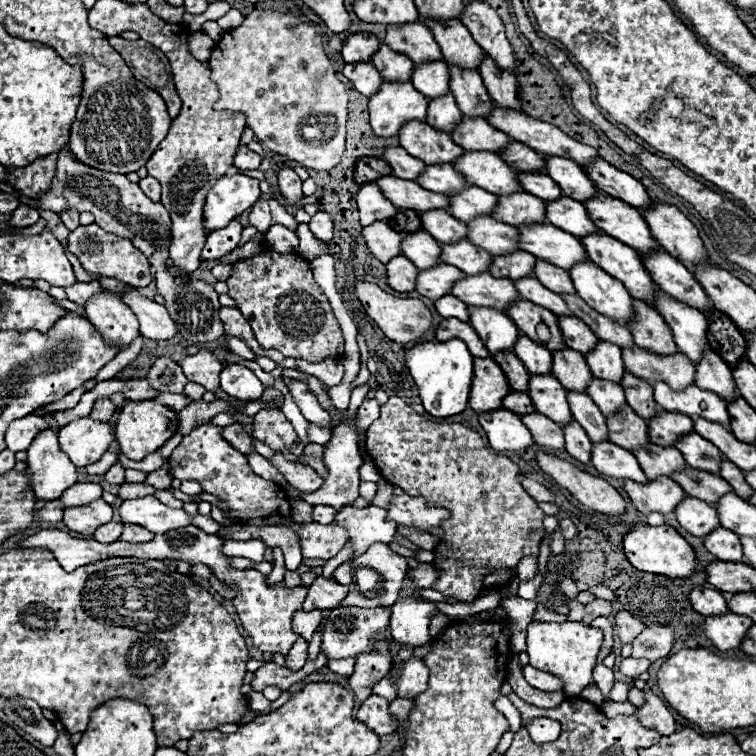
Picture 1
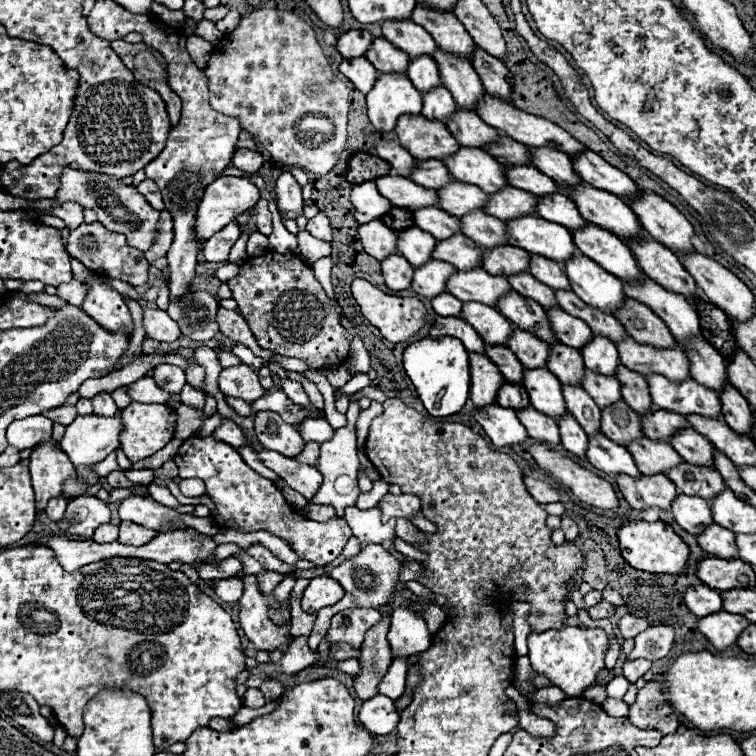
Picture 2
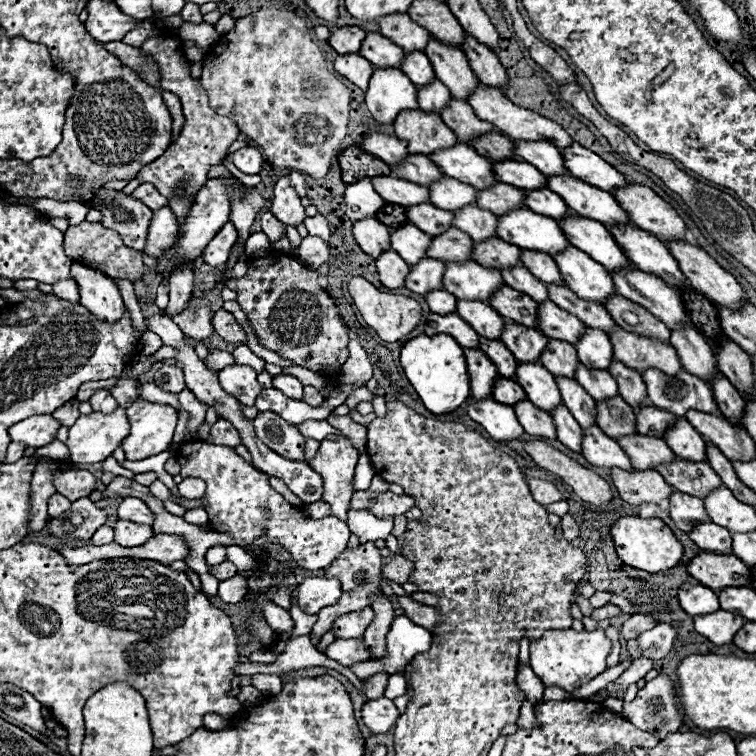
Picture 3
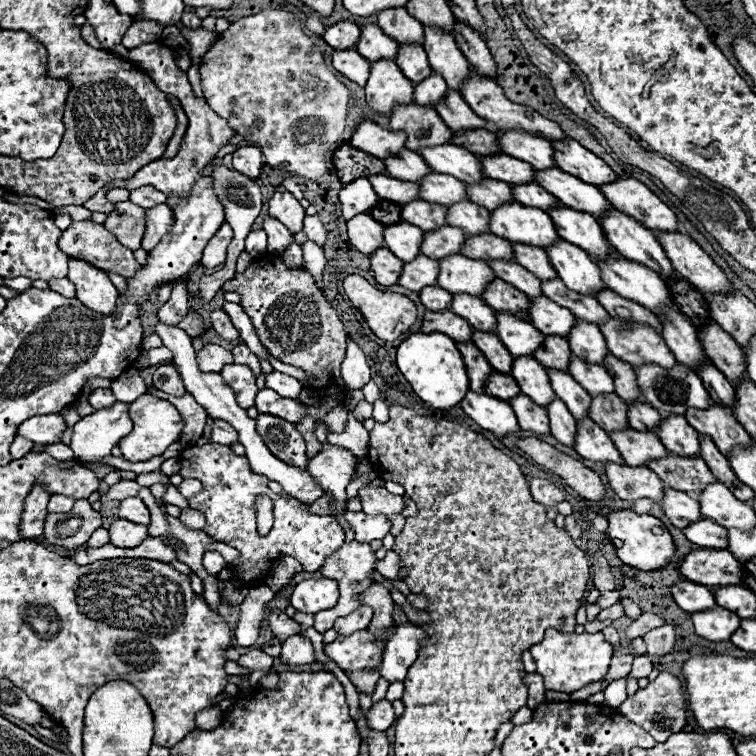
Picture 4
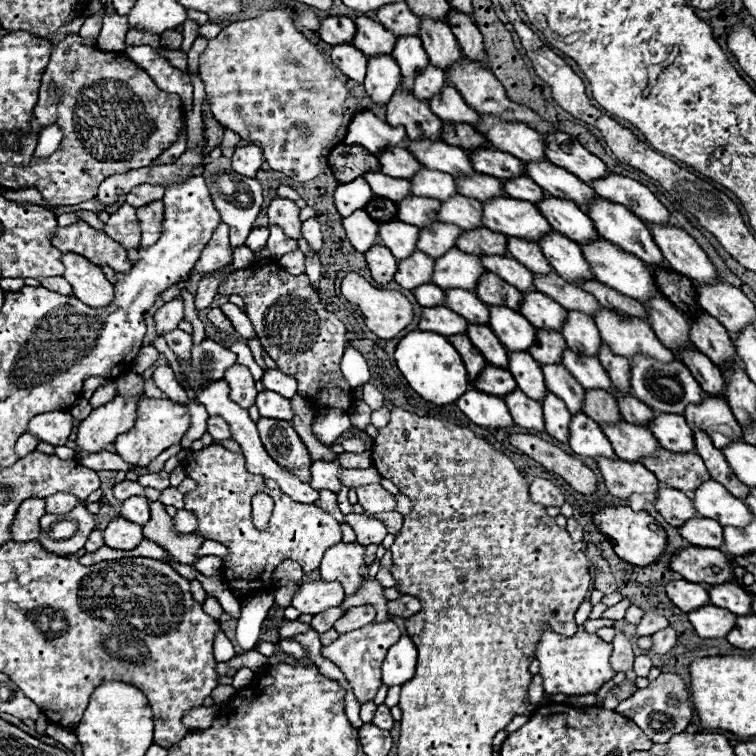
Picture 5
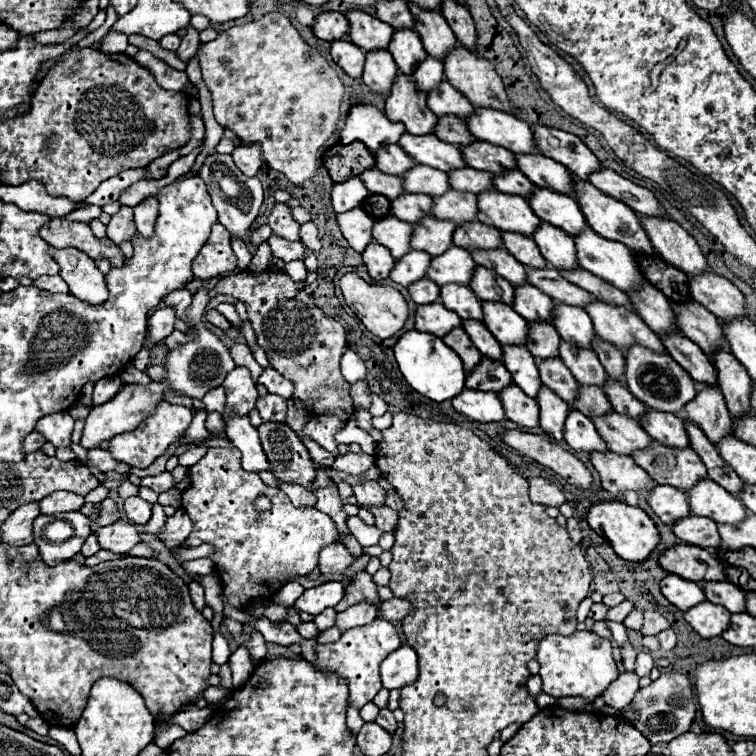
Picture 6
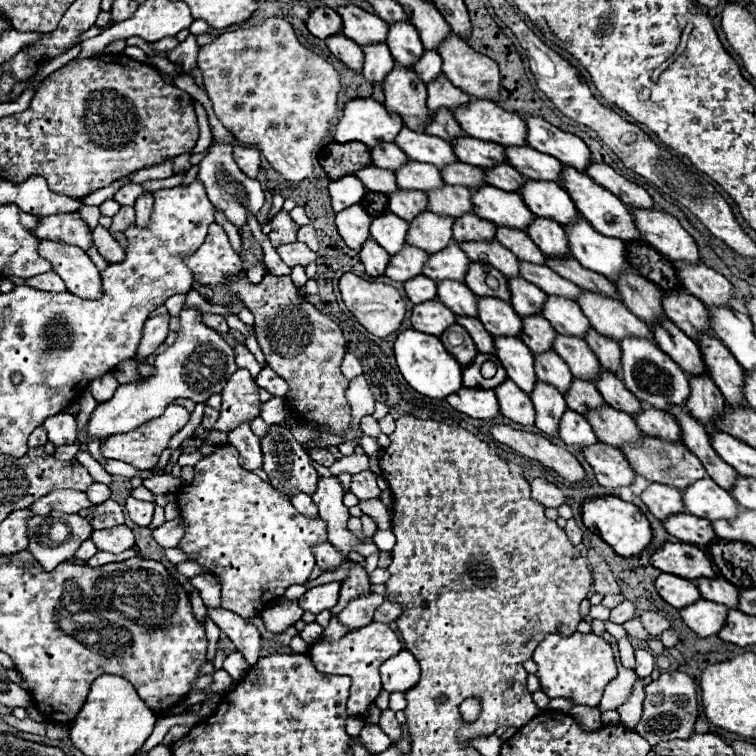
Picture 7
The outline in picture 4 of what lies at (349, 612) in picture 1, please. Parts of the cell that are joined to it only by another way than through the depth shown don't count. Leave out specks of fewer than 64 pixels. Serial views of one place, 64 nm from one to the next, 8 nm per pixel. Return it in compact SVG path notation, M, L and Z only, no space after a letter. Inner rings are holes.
M360 606L356 608L352 614L344 616L344 618L338 618L334 622L334 630L340 634L340 636L348 636L352 632L358 632L358 630L366 630L370 620L374 616L374 610L370 606Z

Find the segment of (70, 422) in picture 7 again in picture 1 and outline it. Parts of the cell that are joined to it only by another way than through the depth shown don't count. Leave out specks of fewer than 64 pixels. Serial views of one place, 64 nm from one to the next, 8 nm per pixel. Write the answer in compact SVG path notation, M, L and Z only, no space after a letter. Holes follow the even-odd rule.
M28 414L24 418L14 420L6 430L8 450L12 450L12 452L28 450L28 446L34 442L34 438L42 430L46 430L46 426L50 426L50 424L42 416L36 416L36 414Z

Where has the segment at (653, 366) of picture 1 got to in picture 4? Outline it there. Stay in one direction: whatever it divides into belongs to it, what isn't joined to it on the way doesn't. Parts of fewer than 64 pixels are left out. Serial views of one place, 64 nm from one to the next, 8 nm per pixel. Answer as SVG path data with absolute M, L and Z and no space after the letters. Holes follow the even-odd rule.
M608 318L600 330L606 338L610 354L632 364L660 364L670 368L676 364L674 354L664 346L664 340L654 328L636 324L636 322L620 322L620 318Z

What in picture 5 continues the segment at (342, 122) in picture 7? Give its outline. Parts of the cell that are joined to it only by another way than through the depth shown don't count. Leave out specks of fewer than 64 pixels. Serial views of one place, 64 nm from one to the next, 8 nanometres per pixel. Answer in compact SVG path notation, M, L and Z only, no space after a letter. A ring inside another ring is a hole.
M362 110L362 112L354 114L354 118L348 126L346 138L342 142L348 146L360 144L368 152L378 156L384 148L398 146L404 140L404 136L406 136L404 126L390 126L388 122L380 120L370 110Z

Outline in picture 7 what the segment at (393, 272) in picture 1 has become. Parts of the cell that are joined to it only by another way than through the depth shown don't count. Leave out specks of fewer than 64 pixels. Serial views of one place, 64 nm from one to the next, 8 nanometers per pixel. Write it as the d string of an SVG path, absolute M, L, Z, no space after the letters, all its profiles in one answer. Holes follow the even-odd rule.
M372 238L362 244L358 254L370 276L382 276L386 270L386 264L390 262L390 254L386 250L380 250L380 246L376 246L376 242L372 242Z

